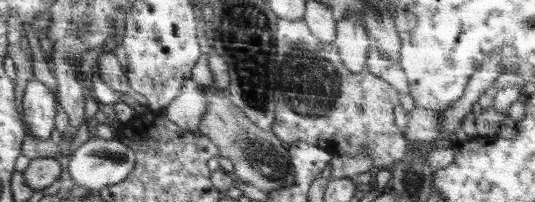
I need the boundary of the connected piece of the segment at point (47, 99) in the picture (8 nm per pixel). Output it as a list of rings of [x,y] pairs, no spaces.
[[[35,76],[28,85],[22,107],[25,107],[23,119],[31,132],[40,140],[49,140],[57,117],[55,94]]]

